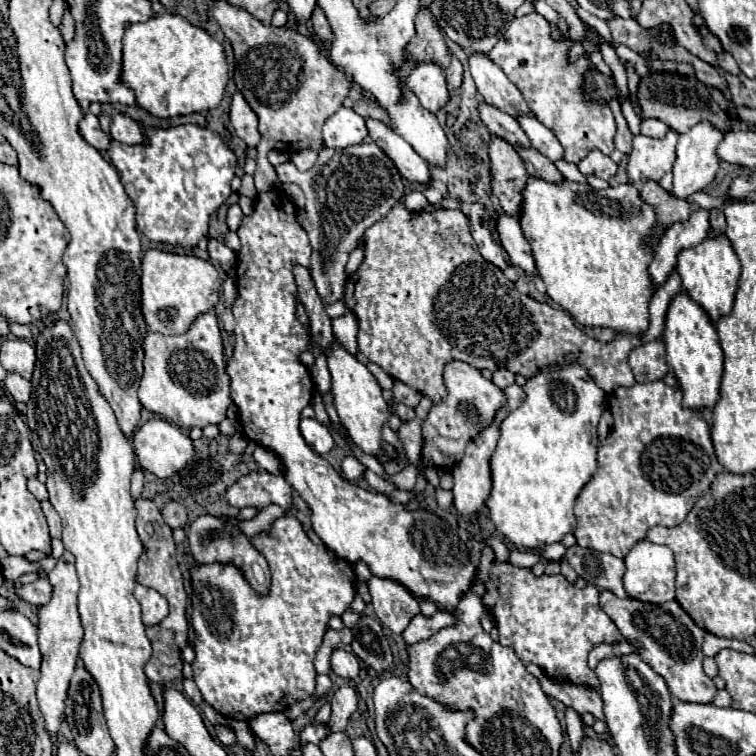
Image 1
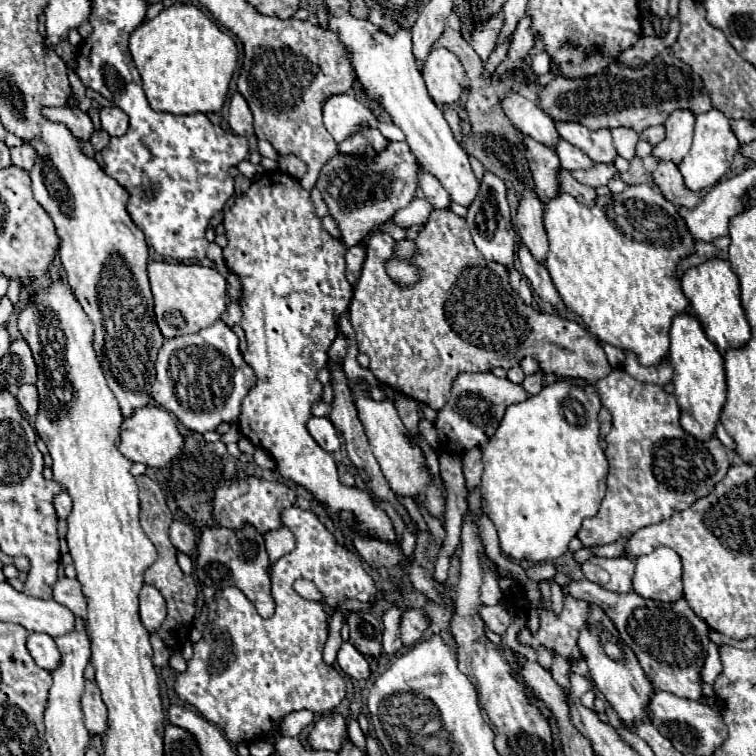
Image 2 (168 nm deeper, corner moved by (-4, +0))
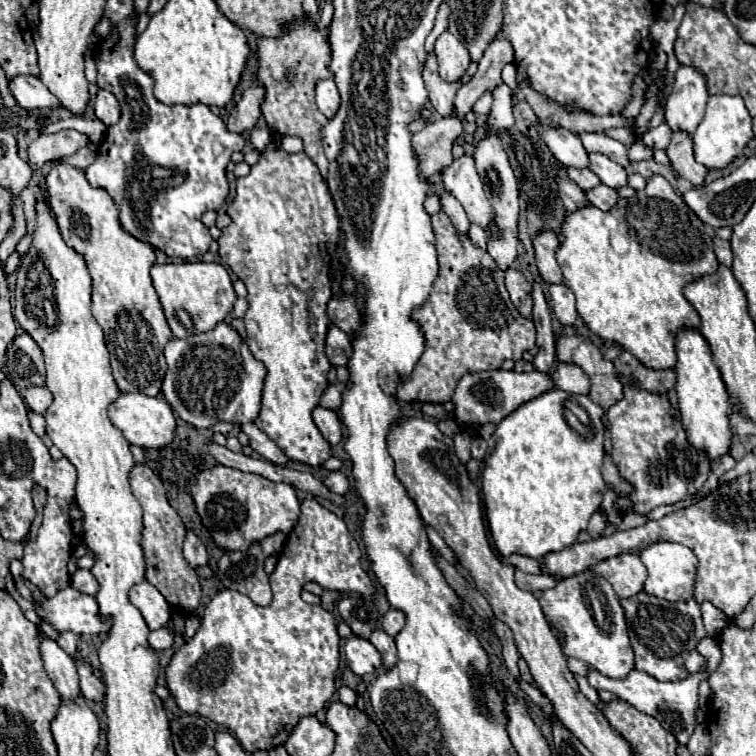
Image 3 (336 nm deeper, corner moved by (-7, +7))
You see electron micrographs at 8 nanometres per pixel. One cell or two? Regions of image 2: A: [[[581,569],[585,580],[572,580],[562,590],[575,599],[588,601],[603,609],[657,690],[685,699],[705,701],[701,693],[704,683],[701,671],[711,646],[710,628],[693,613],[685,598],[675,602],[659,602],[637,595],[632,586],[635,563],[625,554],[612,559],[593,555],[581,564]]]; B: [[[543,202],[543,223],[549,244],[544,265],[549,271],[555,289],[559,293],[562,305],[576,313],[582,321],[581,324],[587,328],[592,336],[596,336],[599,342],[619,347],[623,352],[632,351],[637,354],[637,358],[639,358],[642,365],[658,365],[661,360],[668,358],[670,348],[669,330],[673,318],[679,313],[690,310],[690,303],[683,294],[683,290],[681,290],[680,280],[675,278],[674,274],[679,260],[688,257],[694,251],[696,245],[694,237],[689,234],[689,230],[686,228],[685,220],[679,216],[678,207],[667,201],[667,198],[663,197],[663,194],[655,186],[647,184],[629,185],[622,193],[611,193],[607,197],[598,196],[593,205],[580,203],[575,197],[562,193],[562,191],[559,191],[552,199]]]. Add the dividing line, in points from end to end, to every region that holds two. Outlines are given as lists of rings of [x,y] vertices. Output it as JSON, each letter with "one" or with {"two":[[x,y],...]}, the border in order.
{"A":{"two":[[585,579],[600,584],[614,592],[632,591]]},"B":"one"}

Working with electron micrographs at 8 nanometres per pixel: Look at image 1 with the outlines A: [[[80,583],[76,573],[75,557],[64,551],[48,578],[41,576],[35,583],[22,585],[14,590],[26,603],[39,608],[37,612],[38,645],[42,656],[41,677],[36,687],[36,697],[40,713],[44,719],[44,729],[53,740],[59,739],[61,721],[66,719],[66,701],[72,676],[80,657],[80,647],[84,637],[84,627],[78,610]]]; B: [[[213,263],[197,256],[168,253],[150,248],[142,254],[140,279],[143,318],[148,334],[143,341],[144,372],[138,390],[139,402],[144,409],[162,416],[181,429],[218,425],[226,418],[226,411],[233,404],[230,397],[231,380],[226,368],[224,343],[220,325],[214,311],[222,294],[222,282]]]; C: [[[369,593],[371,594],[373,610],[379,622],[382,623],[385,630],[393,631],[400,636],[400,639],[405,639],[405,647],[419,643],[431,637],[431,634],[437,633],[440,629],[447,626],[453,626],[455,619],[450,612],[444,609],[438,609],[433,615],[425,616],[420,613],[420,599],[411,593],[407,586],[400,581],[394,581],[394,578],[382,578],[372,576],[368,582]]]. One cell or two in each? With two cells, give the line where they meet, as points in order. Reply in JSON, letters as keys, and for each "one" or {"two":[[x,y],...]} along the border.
{"A":{"two":[[48,577],[52,586],[52,594],[45,604],[38,607]]},"B":{"two":[[213,310],[203,312],[184,332],[170,335],[156,331],[148,332]]},"C":{"two":[[419,613],[408,622],[399,635]]}}

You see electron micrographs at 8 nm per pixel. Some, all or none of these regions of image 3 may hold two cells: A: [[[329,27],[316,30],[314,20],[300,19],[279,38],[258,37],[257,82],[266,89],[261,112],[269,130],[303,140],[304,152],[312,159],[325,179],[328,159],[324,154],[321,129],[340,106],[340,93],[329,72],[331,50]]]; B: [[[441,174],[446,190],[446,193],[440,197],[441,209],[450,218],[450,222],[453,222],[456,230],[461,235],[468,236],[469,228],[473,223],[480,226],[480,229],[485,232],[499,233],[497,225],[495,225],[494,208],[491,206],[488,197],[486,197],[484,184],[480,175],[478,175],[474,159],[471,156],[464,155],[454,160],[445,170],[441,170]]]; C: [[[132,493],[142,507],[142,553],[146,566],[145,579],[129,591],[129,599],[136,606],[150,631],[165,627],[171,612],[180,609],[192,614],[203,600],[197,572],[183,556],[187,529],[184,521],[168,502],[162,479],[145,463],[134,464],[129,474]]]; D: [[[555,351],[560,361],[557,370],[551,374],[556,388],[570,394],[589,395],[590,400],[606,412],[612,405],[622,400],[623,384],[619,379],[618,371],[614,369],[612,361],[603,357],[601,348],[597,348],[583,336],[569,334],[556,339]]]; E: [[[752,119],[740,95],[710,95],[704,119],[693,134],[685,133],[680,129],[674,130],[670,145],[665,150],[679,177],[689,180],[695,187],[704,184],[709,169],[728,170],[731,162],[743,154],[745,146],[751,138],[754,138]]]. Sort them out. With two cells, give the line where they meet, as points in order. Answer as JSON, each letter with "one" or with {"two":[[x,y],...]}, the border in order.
{"A":{"two":[[332,78],[320,79],[313,87],[315,106],[328,119]]},"B":{"two":[[446,192],[461,205],[470,223]]},"C":{"two":[[145,579],[158,590],[172,609]]},"D":{"two":[[560,362],[574,363],[580,368],[589,380],[589,394]]},"E":{"two":[[692,134],[693,156],[708,169]]}}

